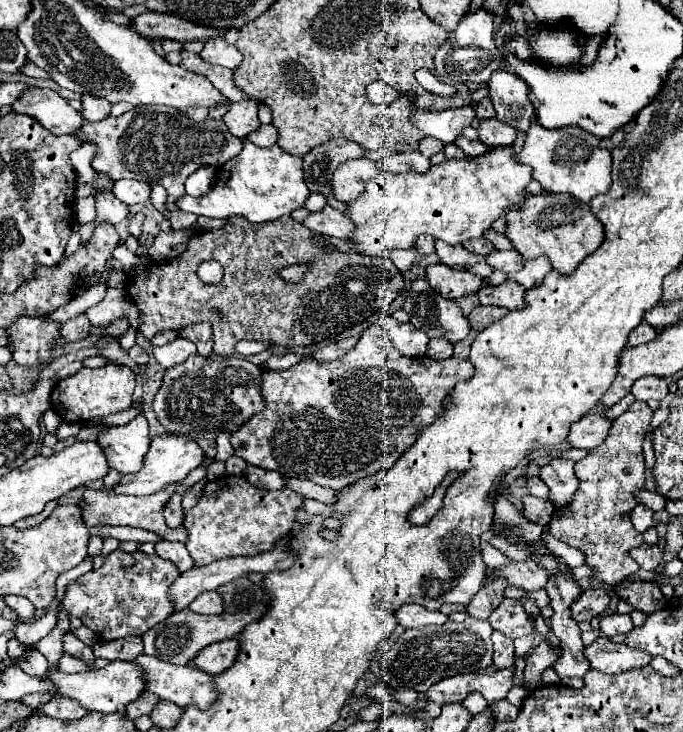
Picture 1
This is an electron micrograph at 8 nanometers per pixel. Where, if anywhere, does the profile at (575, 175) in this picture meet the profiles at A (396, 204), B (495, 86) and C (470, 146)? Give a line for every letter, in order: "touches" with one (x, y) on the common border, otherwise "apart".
A: touches (522, 161)
B: touches (529, 123)
C: apart

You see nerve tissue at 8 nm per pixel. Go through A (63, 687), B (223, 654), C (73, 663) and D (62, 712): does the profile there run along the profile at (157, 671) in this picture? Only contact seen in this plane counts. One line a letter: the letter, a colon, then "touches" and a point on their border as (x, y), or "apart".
A: touches (141, 673)
B: touches (201, 670)
C: apart
D: apart

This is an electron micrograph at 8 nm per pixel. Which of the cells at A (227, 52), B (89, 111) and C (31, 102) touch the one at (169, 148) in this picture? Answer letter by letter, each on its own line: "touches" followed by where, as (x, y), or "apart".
A: apart
B: touches (99, 120)
C: touches (80, 129)

